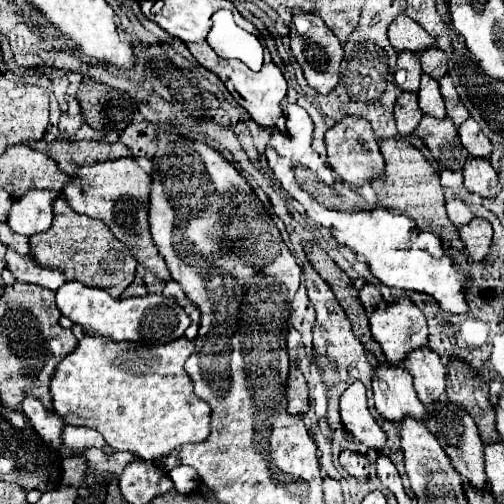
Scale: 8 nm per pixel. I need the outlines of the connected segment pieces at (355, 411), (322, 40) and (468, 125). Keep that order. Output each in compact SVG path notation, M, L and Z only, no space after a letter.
M356 381L340 395L340 415L344 429L360 443L374 449L380 449L386 443L386 433L378 427L376 419L368 411L364 383Z
M298 9L294 11L292 23L290 23L290 47L298 65L302 65L304 77L312 89L316 89L320 95L328 95L332 89L338 87L340 63L342 63L344 51L338 37L324 25L324 21L318 15L302 13Z
M472 117L458 127L458 135L460 135L462 145L468 149L468 153L470 153L472 157L478 157L478 159L488 159L488 157L490 157L490 153L492 153L492 143L490 143L488 137L480 131L478 123L476 123Z

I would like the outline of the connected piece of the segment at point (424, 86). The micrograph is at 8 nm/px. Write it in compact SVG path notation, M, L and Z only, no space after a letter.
M422 75L422 83L420 83L420 91L418 91L418 103L420 103L422 113L426 113L426 115L432 115L434 119L446 117L444 99L440 95L438 81L434 81L428 75Z

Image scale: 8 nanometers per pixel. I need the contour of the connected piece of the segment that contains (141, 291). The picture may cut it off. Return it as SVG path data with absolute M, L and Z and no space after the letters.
M136 277L130 285L128 285L128 289L122 293L122 297L124 299L128 299L128 297L140 297L140 295L146 295L148 291L146 291L146 285L144 285L144 281L140 279L140 277Z

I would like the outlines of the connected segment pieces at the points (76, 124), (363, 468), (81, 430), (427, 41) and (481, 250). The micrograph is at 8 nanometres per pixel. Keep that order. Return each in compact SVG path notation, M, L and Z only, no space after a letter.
M64 115L62 121L60 121L60 133L62 133L66 139L72 139L72 137L78 133L78 129L80 129L82 123L84 123L82 115L76 115L76 117Z
M342 451L338 461L344 467L344 471L350 473L352 477L356 477L356 479L366 479L368 477L368 465L370 463L368 463L368 459L364 455L360 455L360 453L356 455L352 451Z
M64 425L64 447L68 451L82 451L84 447L104 447L104 437L92 427Z
M398 15L392 25L388 27L388 37L392 47L402 53L402 51L412 51L412 53L422 53L428 47L434 47L434 37L430 37L416 21L412 21L406 15Z
M472 219L468 225L462 225L460 229L460 239L466 245L466 251L472 261L480 263L488 255L488 249L492 245L492 227L484 219Z

